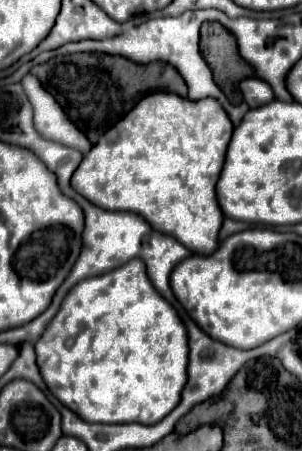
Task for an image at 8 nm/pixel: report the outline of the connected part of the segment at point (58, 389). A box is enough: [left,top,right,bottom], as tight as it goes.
[35,259,187,425]

